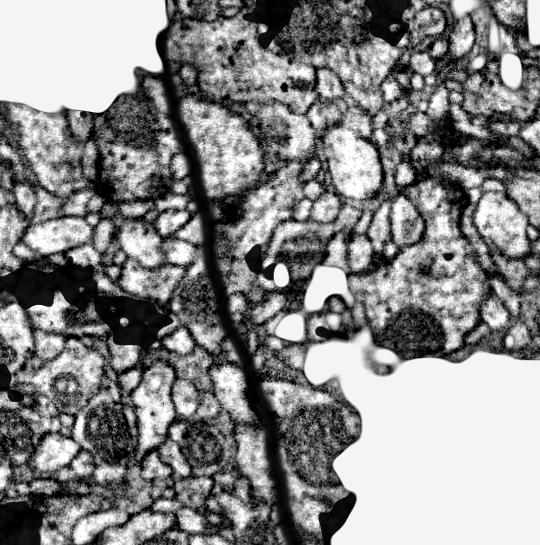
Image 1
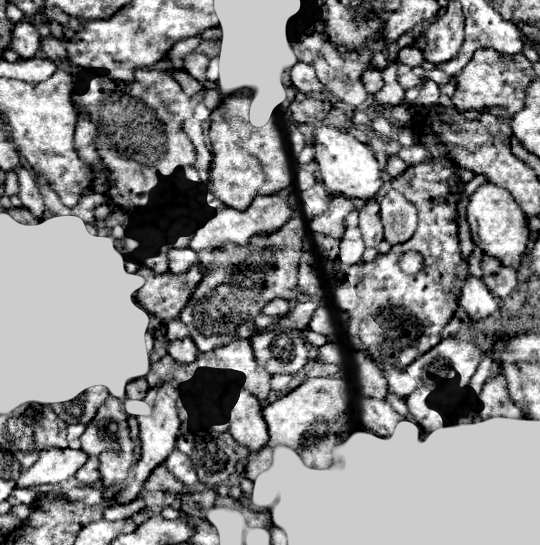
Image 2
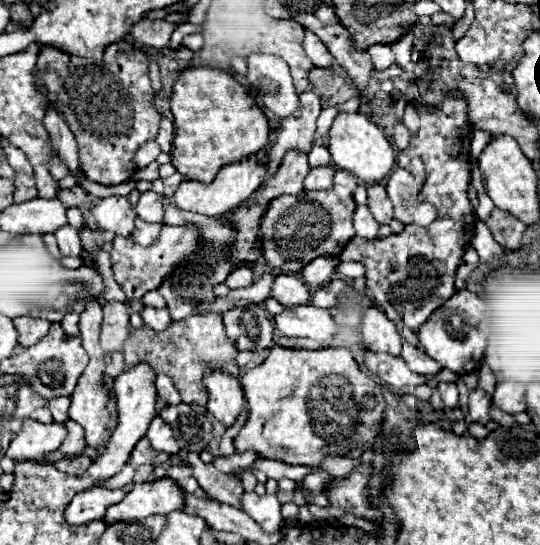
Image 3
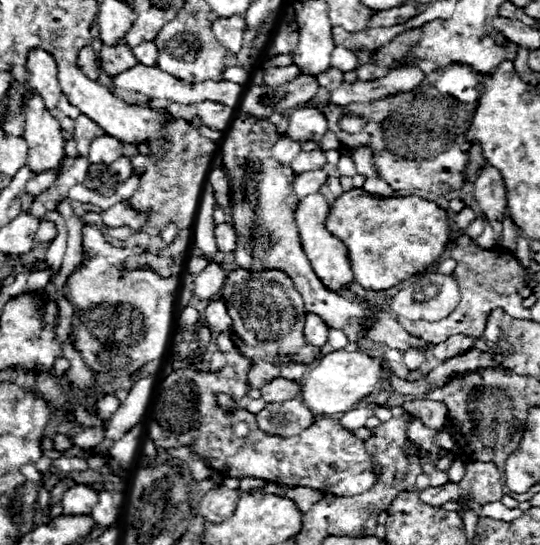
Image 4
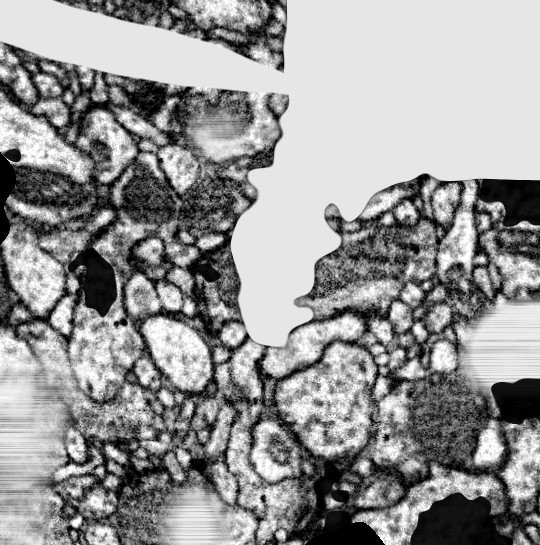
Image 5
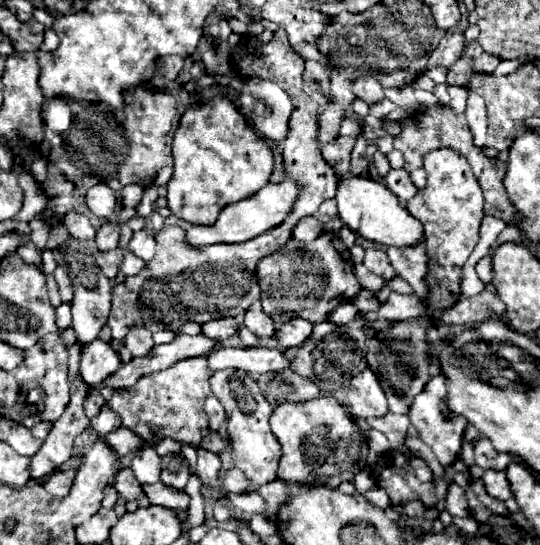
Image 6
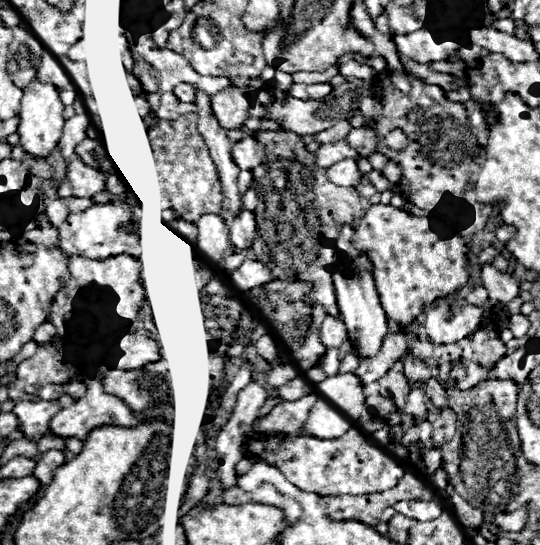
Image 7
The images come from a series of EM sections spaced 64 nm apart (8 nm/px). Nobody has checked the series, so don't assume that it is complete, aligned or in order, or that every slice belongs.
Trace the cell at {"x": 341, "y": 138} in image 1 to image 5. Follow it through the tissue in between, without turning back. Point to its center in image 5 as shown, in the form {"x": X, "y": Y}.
{"x": 183, "y": 356}

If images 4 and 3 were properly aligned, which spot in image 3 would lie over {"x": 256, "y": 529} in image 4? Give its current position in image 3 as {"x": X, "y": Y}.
{"x": 520, "y": 189}

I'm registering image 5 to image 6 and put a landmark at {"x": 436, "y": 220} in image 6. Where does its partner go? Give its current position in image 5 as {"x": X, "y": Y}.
{"x": 112, "y": 331}

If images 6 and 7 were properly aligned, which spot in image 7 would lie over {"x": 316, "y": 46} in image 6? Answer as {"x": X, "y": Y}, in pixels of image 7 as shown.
{"x": 491, "y": 382}

